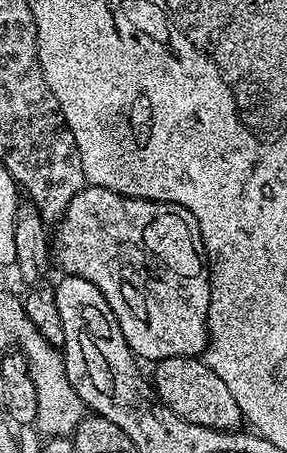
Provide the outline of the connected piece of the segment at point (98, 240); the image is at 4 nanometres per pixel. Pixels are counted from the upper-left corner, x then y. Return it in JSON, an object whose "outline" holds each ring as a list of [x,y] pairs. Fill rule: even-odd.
{"outline":[[[86,185],[84,190],[73,197],[64,216],[56,223],[55,229],[57,229],[57,235],[52,235],[51,238],[52,261],[56,265],[58,262],[65,269],[66,275],[74,274],[83,280],[91,280],[91,284],[95,284],[95,288],[99,288],[99,292],[103,292],[103,300],[107,300],[107,304],[111,304],[111,312],[115,312],[115,320],[119,320],[119,328],[138,359],[144,360],[146,358],[149,364],[156,364],[175,356],[196,358],[204,355],[205,344],[209,340],[209,325],[205,322],[209,311],[209,267],[201,245],[201,233],[197,218],[191,216],[191,212],[187,212],[187,208],[170,202],[152,202],[146,198],[128,198],[126,194],[116,194],[102,186]]]}

